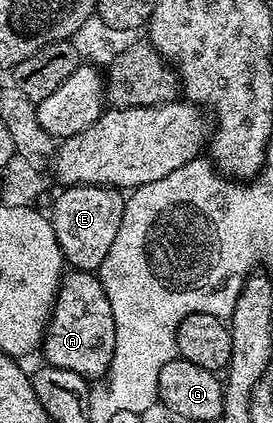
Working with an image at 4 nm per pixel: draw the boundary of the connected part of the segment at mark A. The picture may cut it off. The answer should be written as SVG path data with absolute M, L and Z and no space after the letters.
M68 269L59 280L55 300L47 319L47 329L41 339L41 354L47 357L44 358L46 365L77 372L77 376L88 380L102 378L113 360L113 348L116 344L117 332L113 324L113 308L109 304L109 296L98 277L89 270Z

